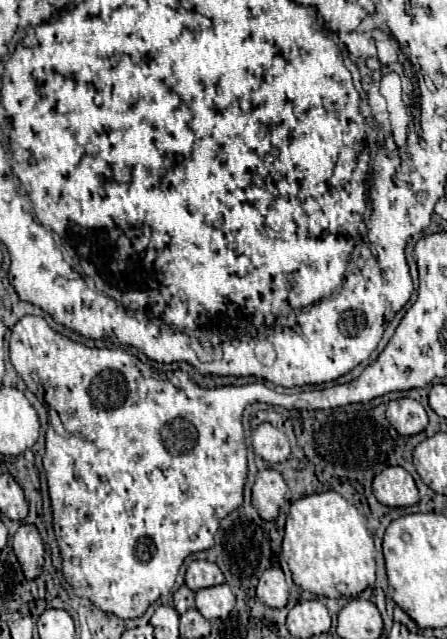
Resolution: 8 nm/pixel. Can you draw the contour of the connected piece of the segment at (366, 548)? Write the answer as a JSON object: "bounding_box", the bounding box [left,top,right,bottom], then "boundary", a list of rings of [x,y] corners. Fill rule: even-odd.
{"bounding_box":[281,490,375,598],"boundary":[[[333,490],[291,504],[281,558],[289,564],[293,582],[315,596],[353,598],[375,582],[375,548],[367,518]]]}

